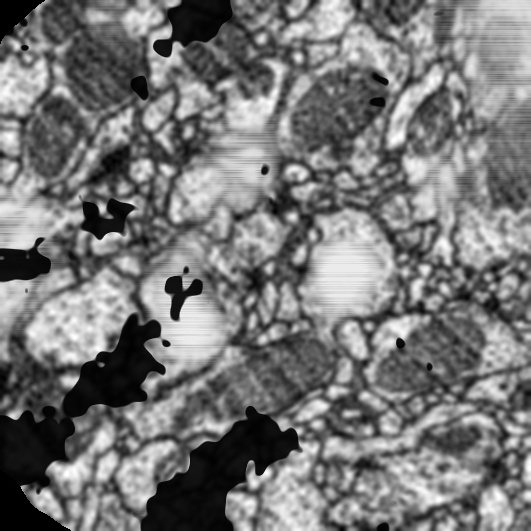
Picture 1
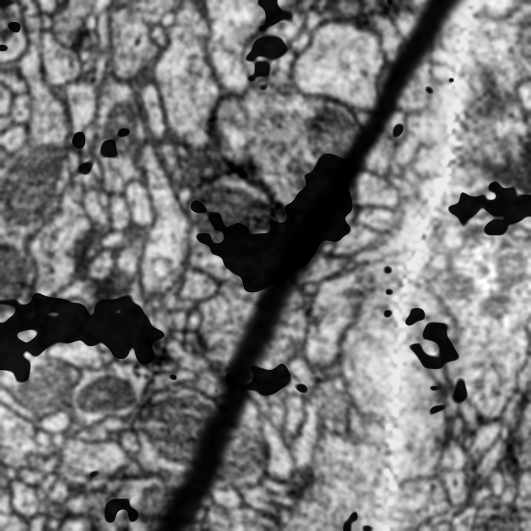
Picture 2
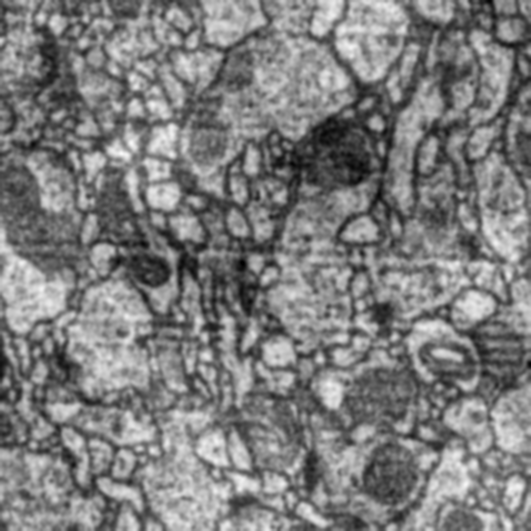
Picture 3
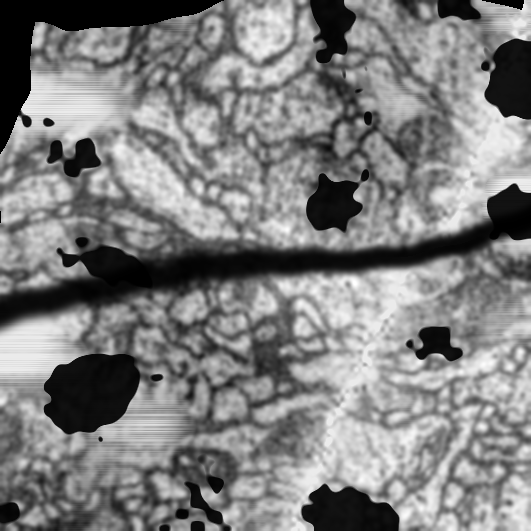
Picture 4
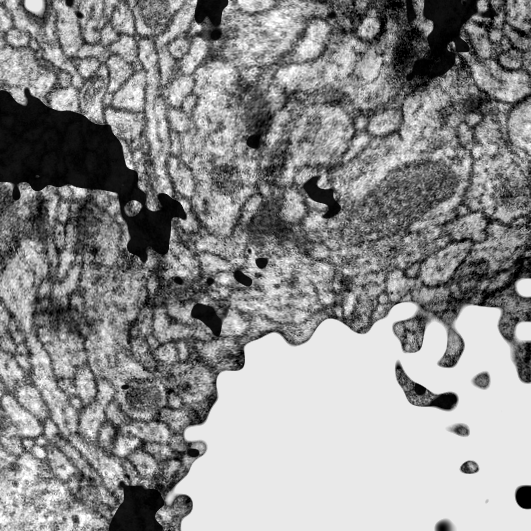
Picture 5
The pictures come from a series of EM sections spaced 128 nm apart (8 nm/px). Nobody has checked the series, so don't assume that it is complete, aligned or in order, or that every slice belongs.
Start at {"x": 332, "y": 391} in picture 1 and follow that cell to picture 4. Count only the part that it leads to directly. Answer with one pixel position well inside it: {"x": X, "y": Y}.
{"x": 199, "y": 405}

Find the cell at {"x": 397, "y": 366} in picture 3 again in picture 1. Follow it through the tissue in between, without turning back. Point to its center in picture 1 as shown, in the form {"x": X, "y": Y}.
{"x": 340, "y": 111}

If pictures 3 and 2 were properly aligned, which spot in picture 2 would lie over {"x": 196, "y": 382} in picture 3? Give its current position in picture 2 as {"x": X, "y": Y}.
{"x": 312, "y": 422}

